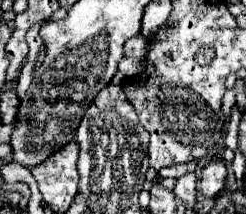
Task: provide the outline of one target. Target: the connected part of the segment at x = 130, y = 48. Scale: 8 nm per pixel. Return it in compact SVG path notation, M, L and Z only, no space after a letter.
M135 37L125 43L125 57L143 59L145 57L145 37Z

